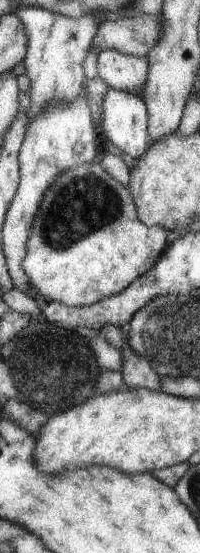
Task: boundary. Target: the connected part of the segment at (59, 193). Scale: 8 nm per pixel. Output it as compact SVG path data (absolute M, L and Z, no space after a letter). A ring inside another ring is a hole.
M98 160L64 171L44 192L32 219L22 267L30 286L46 301L56 301L68 307L87 307L123 291L152 268L166 248L164 228L148 227L140 222L131 192L104 172Z

